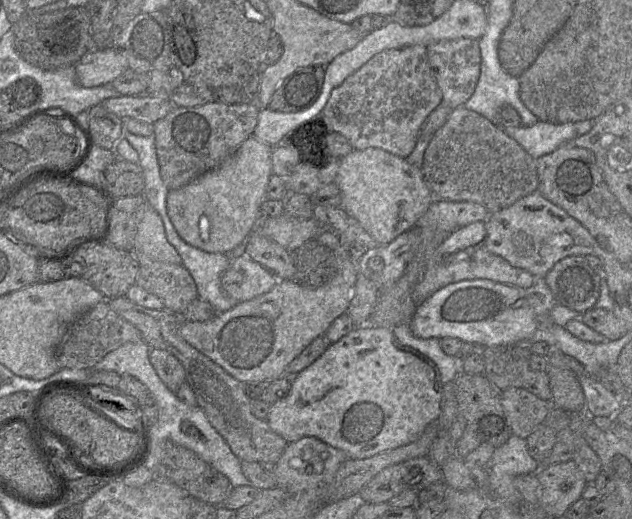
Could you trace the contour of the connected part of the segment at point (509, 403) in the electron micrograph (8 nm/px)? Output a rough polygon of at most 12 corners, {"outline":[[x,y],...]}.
{"outline":[[519,387],[501,391],[512,435],[528,437],[550,402]]}

